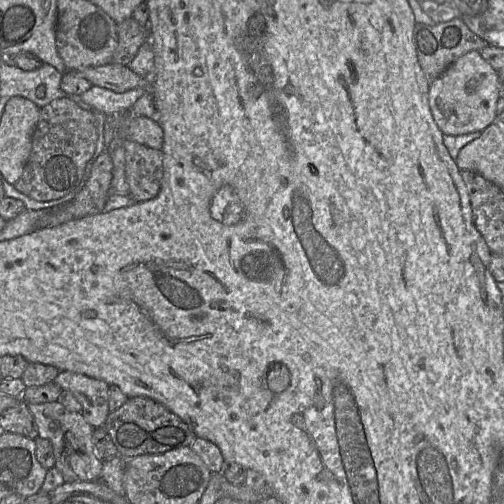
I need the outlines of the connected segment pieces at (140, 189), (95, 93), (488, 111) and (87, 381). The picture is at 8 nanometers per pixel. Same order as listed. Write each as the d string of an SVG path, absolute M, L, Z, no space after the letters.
M123 140L125 175L134 203L155 198L164 174L163 152L131 140Z
M92 85L80 95L82 101L91 105L106 116L113 113L120 115L128 113L134 103L146 93L142 87L137 87L123 93L117 93L110 89Z
M470 51L455 60L438 78L430 83L429 107L444 135L464 135L483 132L497 118L496 106L503 87L499 73L481 56Z
M60 371L54 381L73 394L82 406L81 414L93 427L104 427L109 411L109 385L83 374Z

